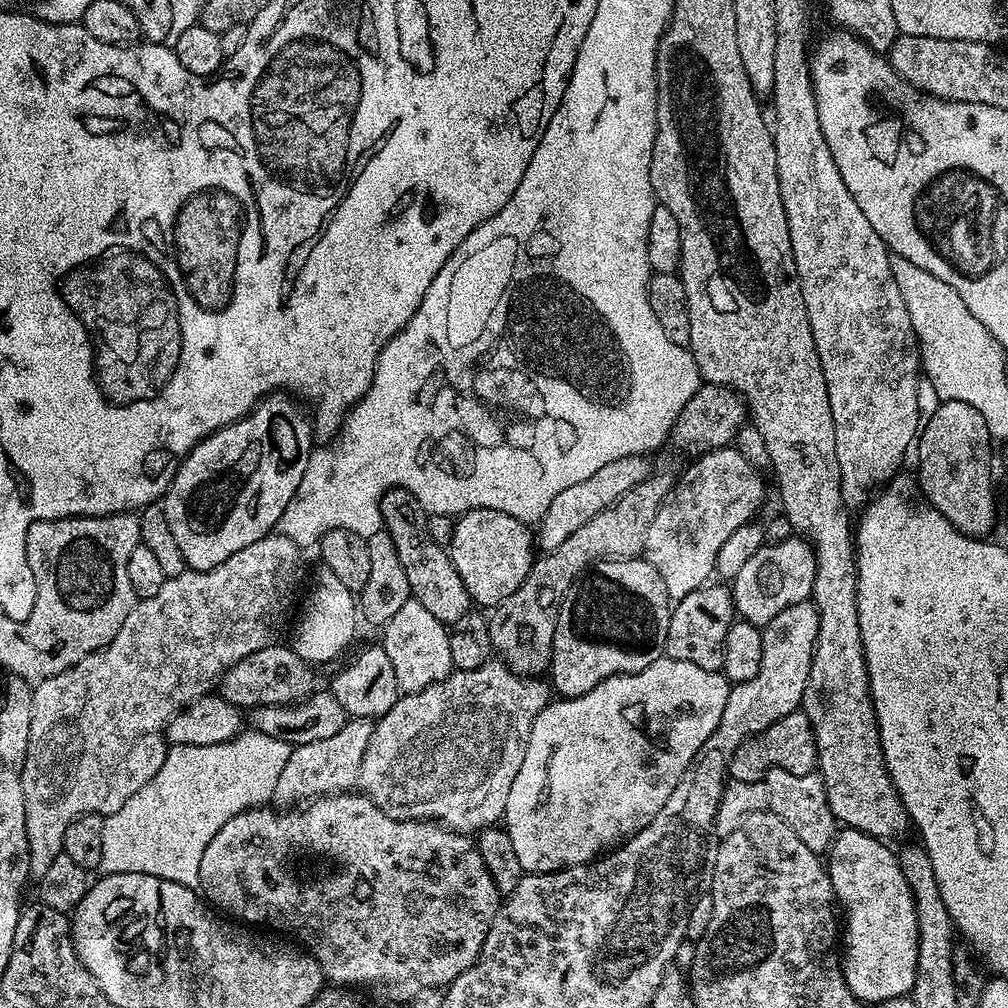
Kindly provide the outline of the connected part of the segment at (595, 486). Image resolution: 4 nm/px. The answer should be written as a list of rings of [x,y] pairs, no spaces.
[[[643,455],[627,456],[614,462],[606,462],[606,466],[598,466],[598,470],[594,470],[594,474],[590,474],[590,478],[586,478],[582,482],[574,482],[574,486],[566,486],[566,490],[562,490],[562,494],[557,494],[554,502],[550,502],[546,514],[538,522],[539,547],[541,544],[545,553],[553,552],[558,546],[562,546],[562,542],[566,542],[566,538],[570,538],[570,534],[574,534],[574,530],[586,526],[586,522],[590,522],[590,518],[594,518],[594,514],[606,510],[634,486],[638,486],[643,480],[648,479],[650,475],[648,460],[649,457]]]

